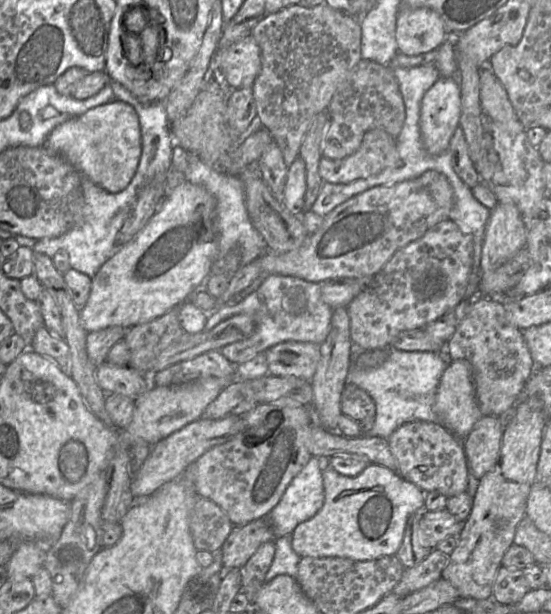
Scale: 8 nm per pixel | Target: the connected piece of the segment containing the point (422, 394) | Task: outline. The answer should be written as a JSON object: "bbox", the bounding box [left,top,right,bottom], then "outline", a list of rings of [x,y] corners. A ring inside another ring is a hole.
{"bbox":[348,348,448,438],"outline":[[[390,348],[386,361],[378,367],[360,368],[351,363],[348,382],[365,390],[375,402],[373,428],[365,436],[388,438],[399,426],[412,421],[443,425],[434,409],[436,391],[448,362],[440,353],[403,351]]]}

